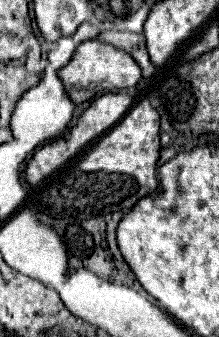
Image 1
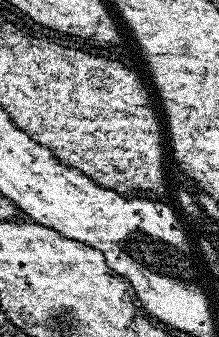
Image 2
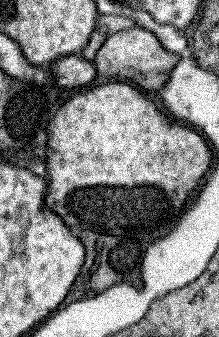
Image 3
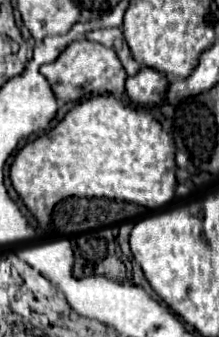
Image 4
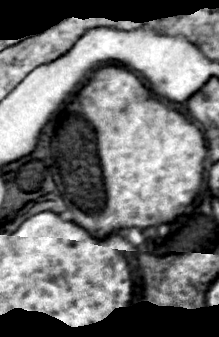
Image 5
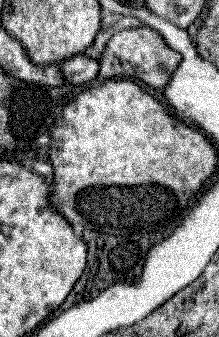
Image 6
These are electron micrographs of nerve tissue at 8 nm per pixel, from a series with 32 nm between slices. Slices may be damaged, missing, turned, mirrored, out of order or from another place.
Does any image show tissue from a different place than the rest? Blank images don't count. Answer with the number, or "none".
2

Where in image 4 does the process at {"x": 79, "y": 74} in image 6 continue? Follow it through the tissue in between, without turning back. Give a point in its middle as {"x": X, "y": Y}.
{"x": 149, "y": 87}

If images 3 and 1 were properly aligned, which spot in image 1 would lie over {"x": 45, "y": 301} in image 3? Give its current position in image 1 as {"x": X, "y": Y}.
{"x": 161, "y": 290}

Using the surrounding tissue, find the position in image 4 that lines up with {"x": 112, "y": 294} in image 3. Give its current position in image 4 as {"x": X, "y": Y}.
{"x": 104, "y": 284}

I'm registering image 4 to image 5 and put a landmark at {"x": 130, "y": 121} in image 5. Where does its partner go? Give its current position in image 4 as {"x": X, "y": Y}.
{"x": 65, "y": 158}

